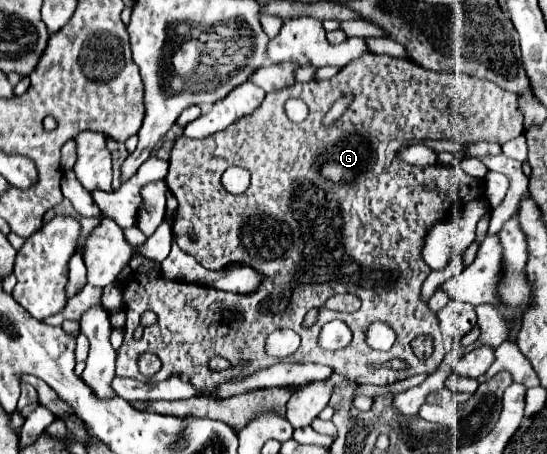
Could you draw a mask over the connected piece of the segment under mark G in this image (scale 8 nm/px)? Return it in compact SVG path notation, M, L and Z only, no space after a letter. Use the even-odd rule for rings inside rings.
M364 53L362 57L350 61L350 63L348 63L346 67L342 67L342 69L336 69L336 67L316 69L314 79L316 79L316 81L294 83L294 85L290 85L290 87L284 87L284 89L266 93L266 99L262 101L262 107L258 107L258 111L254 111L254 115L246 115L246 117L238 119L238 123L232 123L228 129L224 129L224 131L220 131L220 133L214 133L214 135L210 135L210 137L206 137L206 139L196 141L196 139L190 139L190 137L186 137L186 135L176 137L174 147L172 147L172 153L170 153L170 171L168 171L168 175L166 175L166 183L168 183L168 189L172 191L172 195L178 199L178 215L176 215L176 241L178 241L178 247L180 247L184 253L192 255L192 257L194 257L202 267L206 267L206 269L224 269L228 263L240 263L240 265L250 265L250 267L254 267L256 271L264 273L268 279L260 285L260 289L258 289L254 295L236 295L236 293L228 293L228 291L218 291L218 289L214 289L214 287L200 287L200 285L188 285L188 283L180 283L180 281L166 281L164 277L160 277L160 275L156 275L156 273L152 273L152 275L132 275L132 277L124 283L124 309L126 309L128 319L126 319L126 329L124 329L124 345L120 347L118 359L116 359L116 375L126 375L126 377L132 377L132 379L138 379L138 381L144 379L144 381L150 381L150 383L160 383L162 379L168 379L170 375L186 375L188 381L190 381L194 387L200 387L202 393L210 393L210 391L214 391L214 387L218 387L218 383L226 383L226 379L245 377L251 375L255 371L260 371L262 367L272 367L274 363L280 363L278 359L272 359L272 357L266 355L266 351L264 351L264 341L266 341L266 337L268 337L270 331L282 329L282 327L290 327L290 329L294 329L294 331L302 337L302 347L298 347L298 351L296 351L292 357L284 359L282 363L326 363L326 365L332 365L334 371L344 373L344 375L356 379L358 383L386 385L386 383L394 383L394 381L406 379L406 377L410 377L410 375L432 373L432 371L440 365L440 361L444 359L444 347L434 347L434 353L432 353L428 359L418 359L418 357L414 355L410 343L412 343L416 337L420 337L420 335L426 334L435 338L432 334L437 333L438 337L440 337L440 325L438 325L438 319L428 311L426 303L420 301L420 289L422 289L422 283L424 283L424 279L426 279L428 273L430 273L430 267L428 267L426 261L422 259L422 243L424 243L424 239L426 239L428 225L434 225L434 223L442 221L442 219L448 215L448 181L446 181L446 179L450 179L450 177L448 177L448 175L422 175L424 171L420 171L420 169L410 169L410 171L408 171L408 167L402 165L402 163L398 161L398 151L402 149L404 141L408 141L408 139L451 139L452 141L456 141L456 143L462 143L462 145L466 145L466 143L476 143L476 141L494 141L494 143L500 143L500 145L502 145L502 143L506 143L506 141L510 141L510 139L514 139L514 137L518 137L518 135L522 133L522 121L524 121L524 115L522 115L522 111L520 111L520 105L518 105L518 93L512 93L512 91L506 91L506 89L500 91L500 89L496 87L496 83L490 83L488 79L472 79L472 77L467 76L466 73L463 73L463 81L462 75L460 75L459 82L459 76L452 72L434 73L434 71L428 71L428 69L422 69L422 67L414 65L410 59L398 59L398 57L376 55L376 53ZM346 93L352 95L352 103L350 103L350 107L344 111L344 115L340 117L340 121L338 121L334 127L330 127L330 129L320 127L320 121L322 121L324 113L328 111L328 107L332 107L334 101L340 99L340 97L344 97ZM292 97L296 97L296 99L302 97L302 101L304 101L304 103L308 105L308 109L310 109L306 121L302 121L302 123L292 123L292 121L286 117L286 113L284 113L284 103L286 103L288 99L292 99ZM232 165L246 167L246 169L250 171L250 175L252 175L250 187L248 187L244 193L240 193L240 195L228 193L228 191L224 189L224 185L220 183L222 173L224 173L228 167L232 167ZM428 181L436 181L436 191L432 191L432 193L422 191L422 185L428 183ZM408 231L410 231L410 251L408 251L408 243L406 243ZM338 293L352 293L352 295L360 297L362 307L360 307L356 313L336 313L336 311L326 309L326 301L328 301L332 295L338 295ZM148 309L154 311L154 313L158 315L158 323L152 325L152 327L146 327L142 339L136 341L136 339L134 339L134 331L136 331L136 327L138 327L138 317L140 317L144 311L148 311ZM310 309L318 309L318 321L316 321L314 325L310 325L310 327L304 327L302 321L304 321L304 317L306 317L306 313L308 313ZM332 319L342 319L342 321L352 329L352 333L354 333L352 347L348 347L348 349L344 349L344 351L322 351L322 349L316 345L320 327L322 327L324 323L332 321ZM374 321L388 323L388 325L394 329L394 333L396 333L396 343L394 343L394 347L392 347L390 351L386 351L386 353L384 353L384 351L374 351L374 349L368 351L368 345L366 345L366 331L368 331L368 327L370 327ZM140 351L152 351L152 353L158 355L160 361L162 361L162 369L160 369L154 377L150 377L150 379L146 379L146 377L138 371L136 361L138 361L138 353L140 353ZM216 355L228 359L231 364L230 369L224 369L224 371L212 371L208 363L210 363L210 359L216 357ZM392 359L402 359L402 361L406 363L406 369L390 369L390 367L386 367L386 363L392 361ZM243 361L245 362L245 365L243 367L237 367Z

